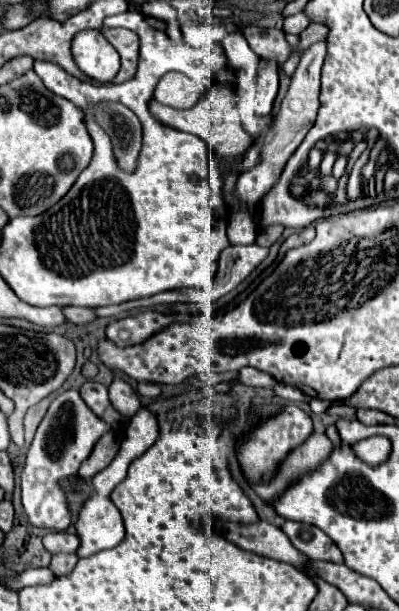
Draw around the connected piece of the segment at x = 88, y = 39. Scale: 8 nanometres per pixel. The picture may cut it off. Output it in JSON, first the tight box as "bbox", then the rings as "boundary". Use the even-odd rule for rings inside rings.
{"bbox":[72,31,120,81],"boundary":[[[82,31],[72,43],[74,61],[96,81],[112,81],[120,69],[120,55],[98,31]]]}

